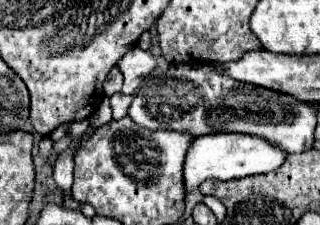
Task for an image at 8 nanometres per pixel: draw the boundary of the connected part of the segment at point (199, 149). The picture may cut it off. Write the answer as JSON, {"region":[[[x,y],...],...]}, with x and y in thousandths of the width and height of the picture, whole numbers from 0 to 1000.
{"region":[[[691,596],[691,604],[622,604],[597,631],[578,738],[572,738],[572,818],[578,853],[603,853],[628,827],[628,809],[672,791],[672,800],[734,800],[766,782],[803,782],[872,747],[891,711],[878,667],[828,640],[828,622],[803,622],[797,604],[753,604],[753,596]]]}

